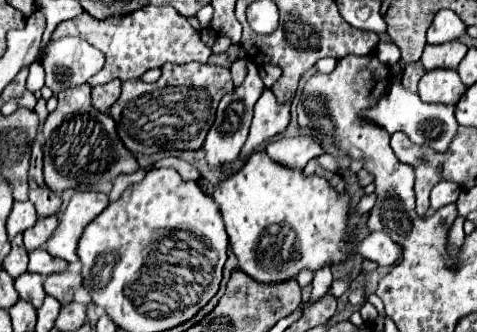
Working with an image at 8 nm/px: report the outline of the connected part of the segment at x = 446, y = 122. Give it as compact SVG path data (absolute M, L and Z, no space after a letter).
M398 80L390 82L390 88L388 88L386 96L382 96L374 108L366 110L364 118L368 118L370 122L386 128L388 134L392 134L396 130L406 132L408 138L414 144L432 144L432 148L436 152L446 152L450 148L452 140L458 134L458 126L460 126L456 122L456 116L454 116L454 106L422 102L418 94L406 90Z

